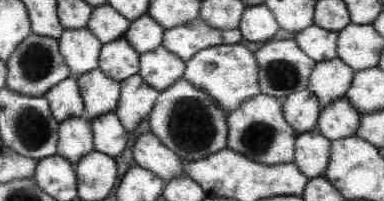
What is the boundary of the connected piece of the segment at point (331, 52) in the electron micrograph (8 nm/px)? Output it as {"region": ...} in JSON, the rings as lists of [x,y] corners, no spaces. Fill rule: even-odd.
{"region":[[[315,25],[298,31],[294,36],[296,46],[308,59],[314,60],[315,63],[337,57],[336,39],[337,33],[326,31]]]}

